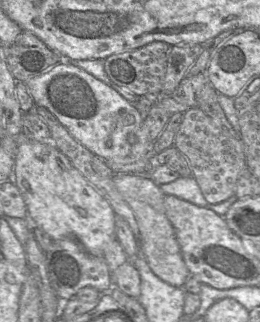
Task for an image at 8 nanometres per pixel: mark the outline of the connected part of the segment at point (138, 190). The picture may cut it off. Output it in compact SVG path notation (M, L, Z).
M115 174L114 182L136 216L140 232L140 253L150 269L168 284L183 288L191 273L183 259L174 227L166 215L164 205L166 194L149 175Z

